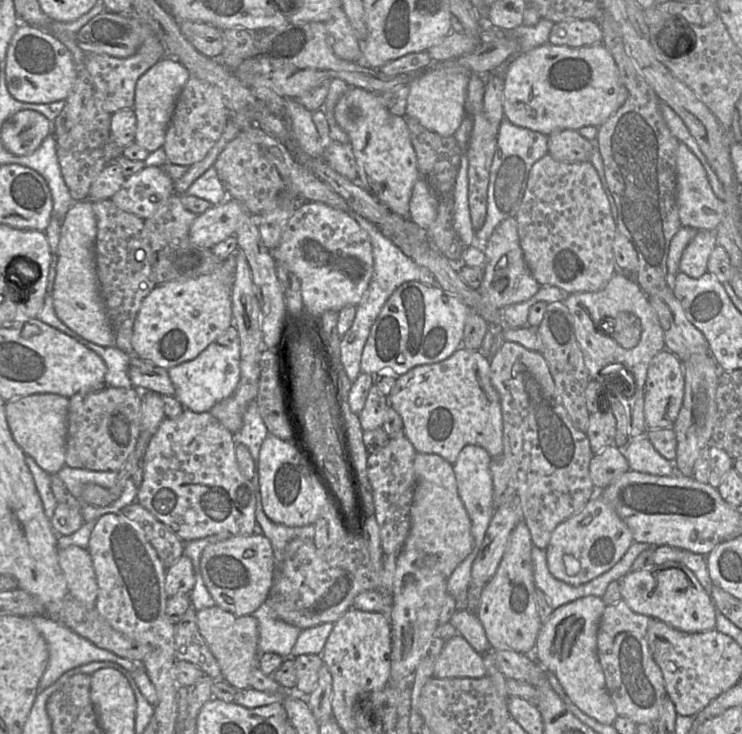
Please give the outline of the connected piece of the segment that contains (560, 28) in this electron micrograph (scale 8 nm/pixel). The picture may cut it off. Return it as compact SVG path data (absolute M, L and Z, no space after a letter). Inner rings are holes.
M570 20L555 23L548 43L555 46L582 47L602 44L603 33L595 20Z

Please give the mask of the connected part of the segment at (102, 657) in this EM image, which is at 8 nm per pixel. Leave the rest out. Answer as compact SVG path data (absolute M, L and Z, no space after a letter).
M32 616L30 617L37 630L44 637L48 650L49 660L47 667L41 677L38 685L38 693L43 691L50 685L54 684L65 672L95 661L110 661L115 662L124 667L128 672L136 669L138 664L127 658L120 657L108 650L102 649L94 645L88 639L76 634L65 625L50 619L47 616Z

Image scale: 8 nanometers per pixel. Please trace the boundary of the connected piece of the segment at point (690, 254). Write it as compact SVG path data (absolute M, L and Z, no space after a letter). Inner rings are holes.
M698 230L684 249L680 259L680 272L698 279L708 272L708 259L718 245L714 231Z

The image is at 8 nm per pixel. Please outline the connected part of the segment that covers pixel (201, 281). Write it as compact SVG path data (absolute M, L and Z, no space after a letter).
M230 254L209 274L156 285L143 299L134 322L134 355L166 370L196 358L233 325L231 294L234 273L235 255Z

